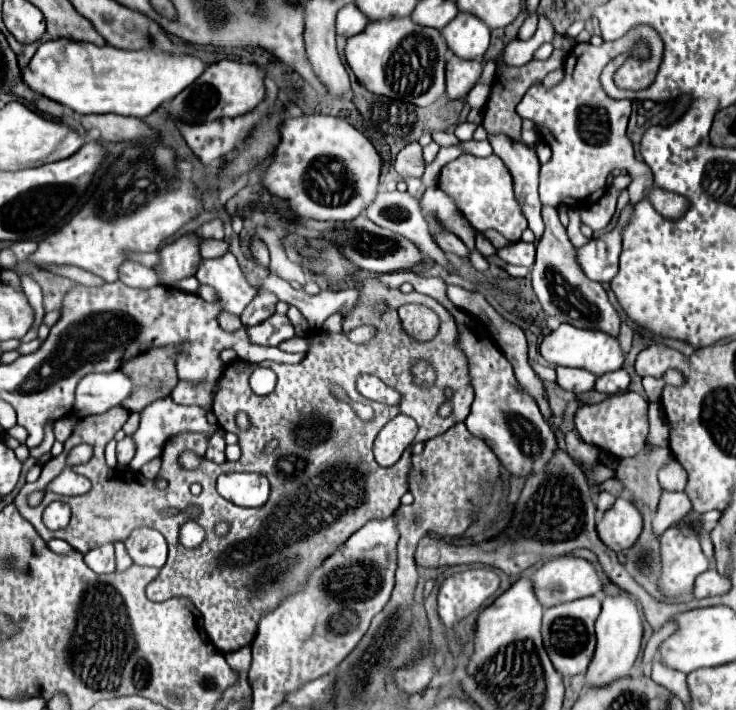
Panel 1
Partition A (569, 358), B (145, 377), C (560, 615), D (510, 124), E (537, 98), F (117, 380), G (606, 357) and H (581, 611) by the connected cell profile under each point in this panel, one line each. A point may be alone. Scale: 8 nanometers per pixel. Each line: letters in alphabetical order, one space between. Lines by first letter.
A G
B
C H
D
E
F

